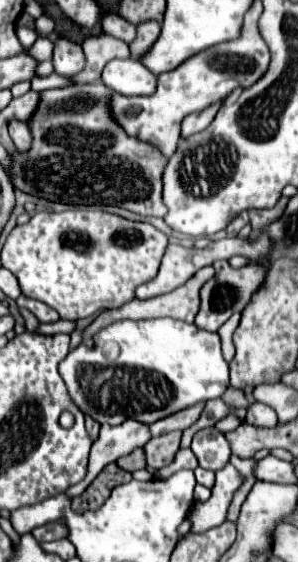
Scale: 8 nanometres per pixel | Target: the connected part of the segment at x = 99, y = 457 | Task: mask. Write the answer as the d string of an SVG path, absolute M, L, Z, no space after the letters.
M127 421L127 423L121 423L117 427L101 425L101 433L91 447L87 475L79 483L71 485L67 489L67 495L69 497L81 495L87 489L87 485L91 485L91 481L101 473L101 469L105 465L131 453L135 447L143 447L149 439L151 439L149 427L139 423L139 421Z

